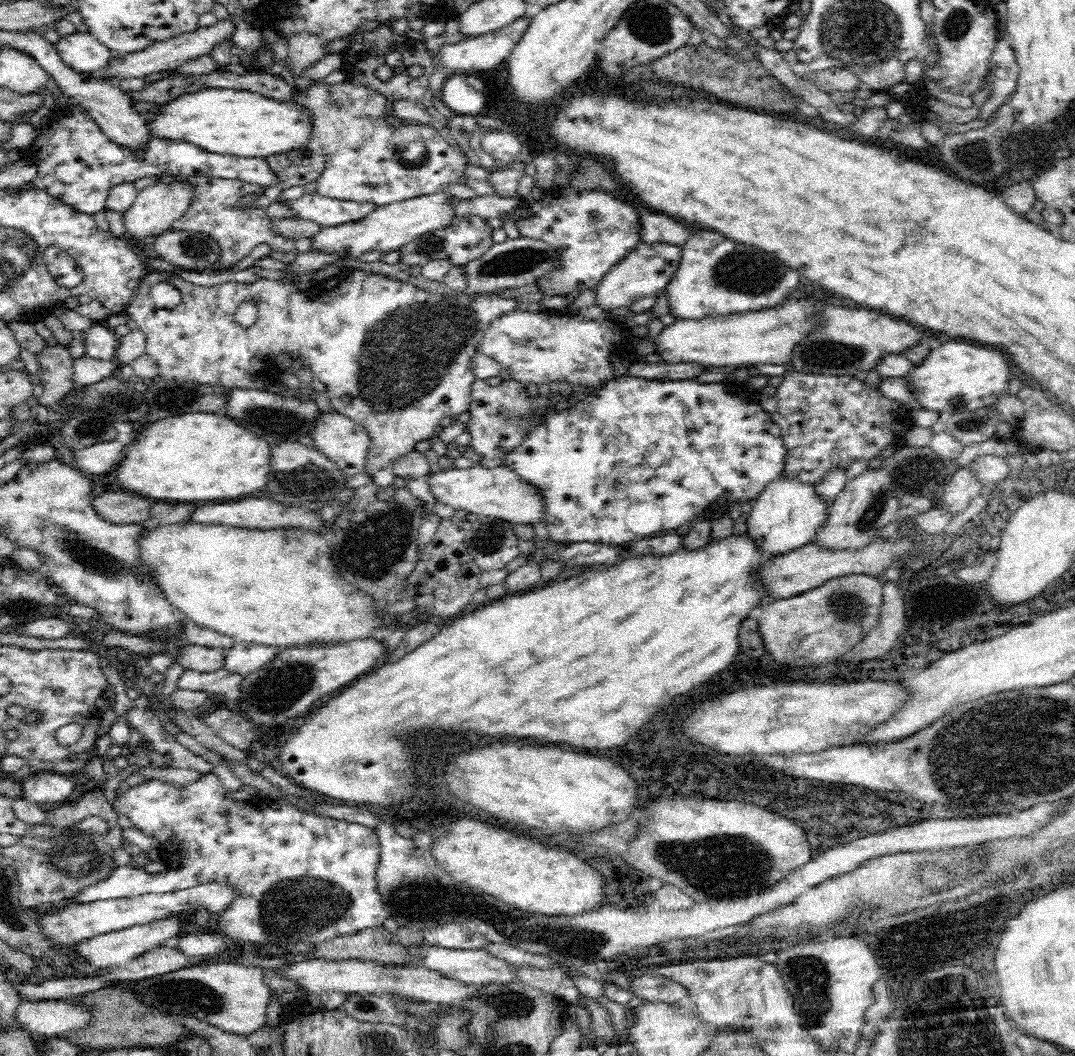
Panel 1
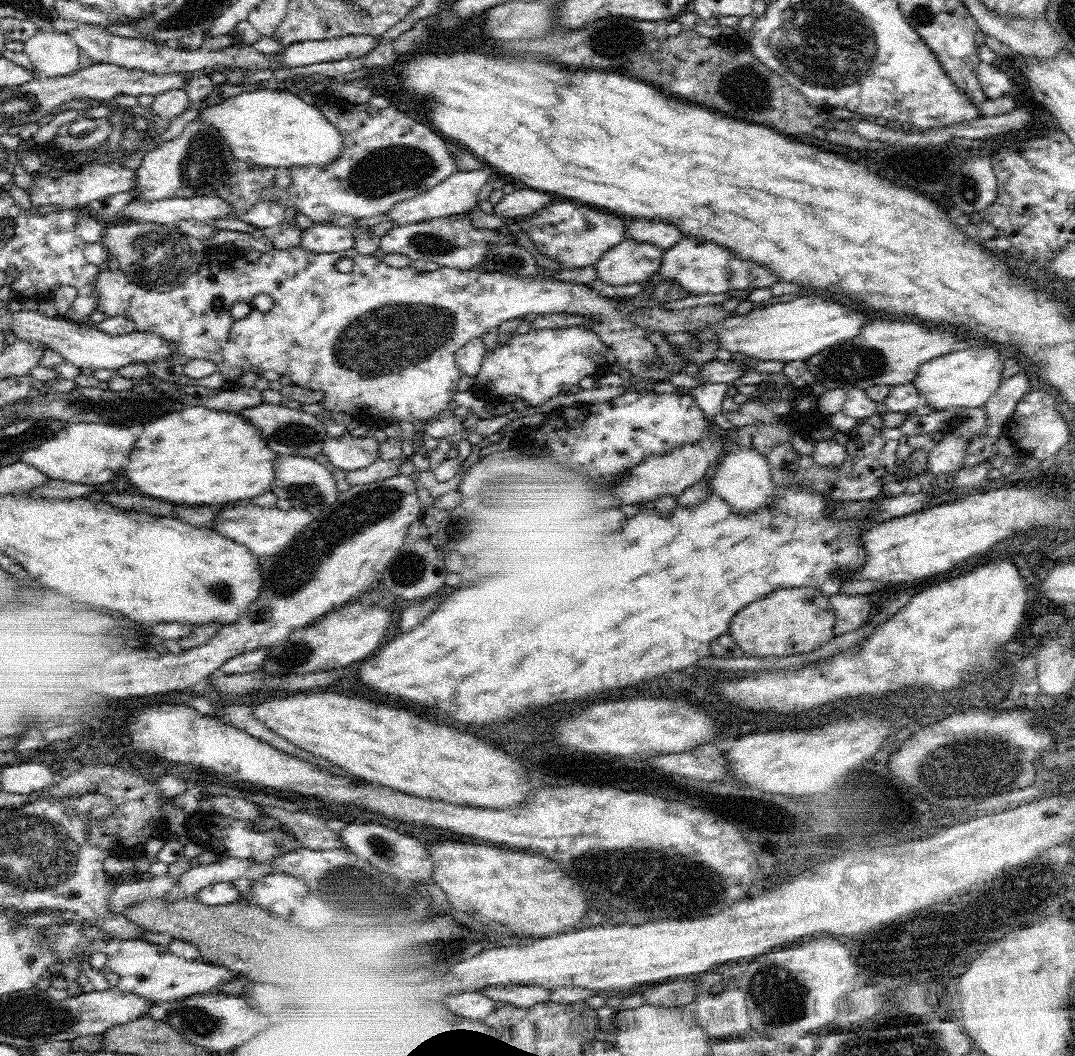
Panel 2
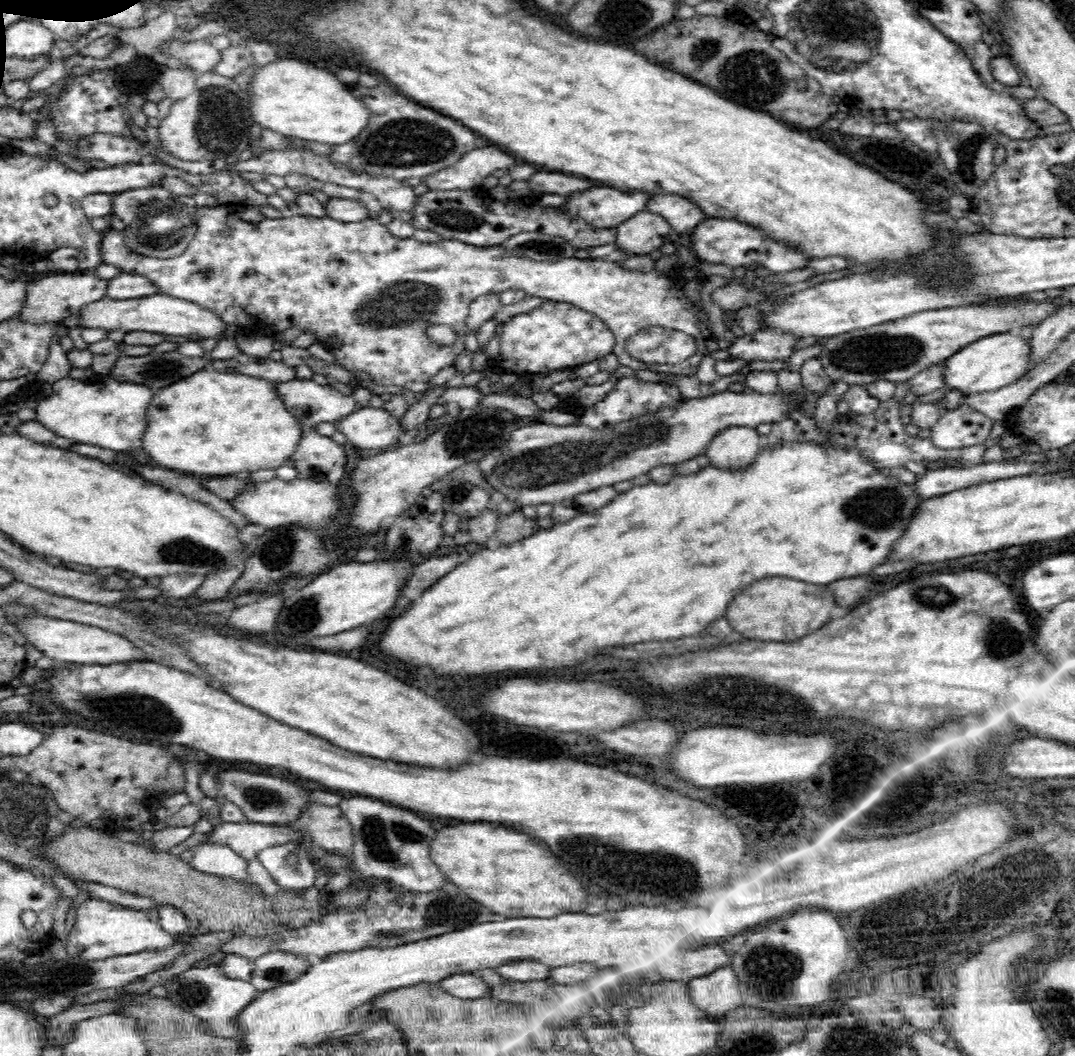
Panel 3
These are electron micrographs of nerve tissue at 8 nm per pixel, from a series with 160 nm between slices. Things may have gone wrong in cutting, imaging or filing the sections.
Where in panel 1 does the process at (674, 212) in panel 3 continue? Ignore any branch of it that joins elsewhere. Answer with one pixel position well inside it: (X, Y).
(655, 228)

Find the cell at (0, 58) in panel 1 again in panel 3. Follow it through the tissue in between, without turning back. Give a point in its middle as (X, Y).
(26, 40)

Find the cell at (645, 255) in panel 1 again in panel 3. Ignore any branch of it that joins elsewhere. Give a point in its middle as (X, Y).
(646, 233)

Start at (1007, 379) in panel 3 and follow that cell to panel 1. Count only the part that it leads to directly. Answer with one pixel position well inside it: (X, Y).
(956, 378)

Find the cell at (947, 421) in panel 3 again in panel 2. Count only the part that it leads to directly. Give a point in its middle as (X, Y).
(945, 459)

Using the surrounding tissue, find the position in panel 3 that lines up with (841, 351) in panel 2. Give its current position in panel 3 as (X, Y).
(839, 342)

